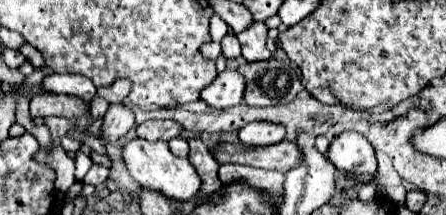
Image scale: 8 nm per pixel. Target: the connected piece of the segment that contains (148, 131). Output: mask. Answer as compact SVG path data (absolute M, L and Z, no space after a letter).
M145 121L143 125L137 127L137 137L145 141L169 141L177 137L181 131L181 125L177 121Z

